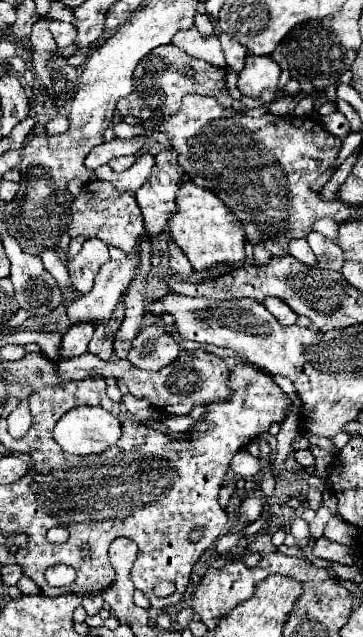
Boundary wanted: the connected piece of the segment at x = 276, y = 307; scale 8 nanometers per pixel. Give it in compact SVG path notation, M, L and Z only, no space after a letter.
M266 298L264 302L262 302L266 308L268 308L268 312L282 324L282 326L290 326L290 324L294 324L296 322L296 314L290 310L290 306L286 306L282 300L278 300L278 298Z

